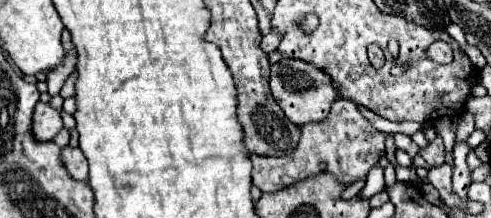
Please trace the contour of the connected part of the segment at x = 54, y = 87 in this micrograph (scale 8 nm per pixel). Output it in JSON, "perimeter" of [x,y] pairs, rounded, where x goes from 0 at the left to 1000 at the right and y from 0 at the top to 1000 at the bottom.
{"perimeter":[[[134,138],[126,147],[126,220],[134,239],[126,294],[118,312],[110,312],[110,330],[98,330],[98,431],[102,440],[114,440],[122,422],[126,385],[151,330],[151,303],[155,303],[155,229],[151,229],[147,174],[143,174],[143,156]]]}

